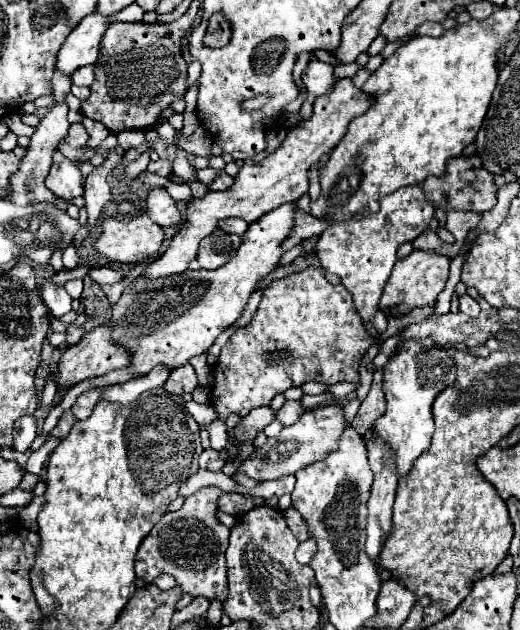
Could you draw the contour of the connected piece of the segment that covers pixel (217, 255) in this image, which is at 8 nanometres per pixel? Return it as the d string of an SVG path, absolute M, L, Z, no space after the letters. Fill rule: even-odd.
M216 229L214 233L204 237L200 243L198 257L196 257L200 267L210 269L210 271L222 267L224 263L228 263L228 259L232 259L232 255L236 255L240 241L242 239L238 235L230 235Z

